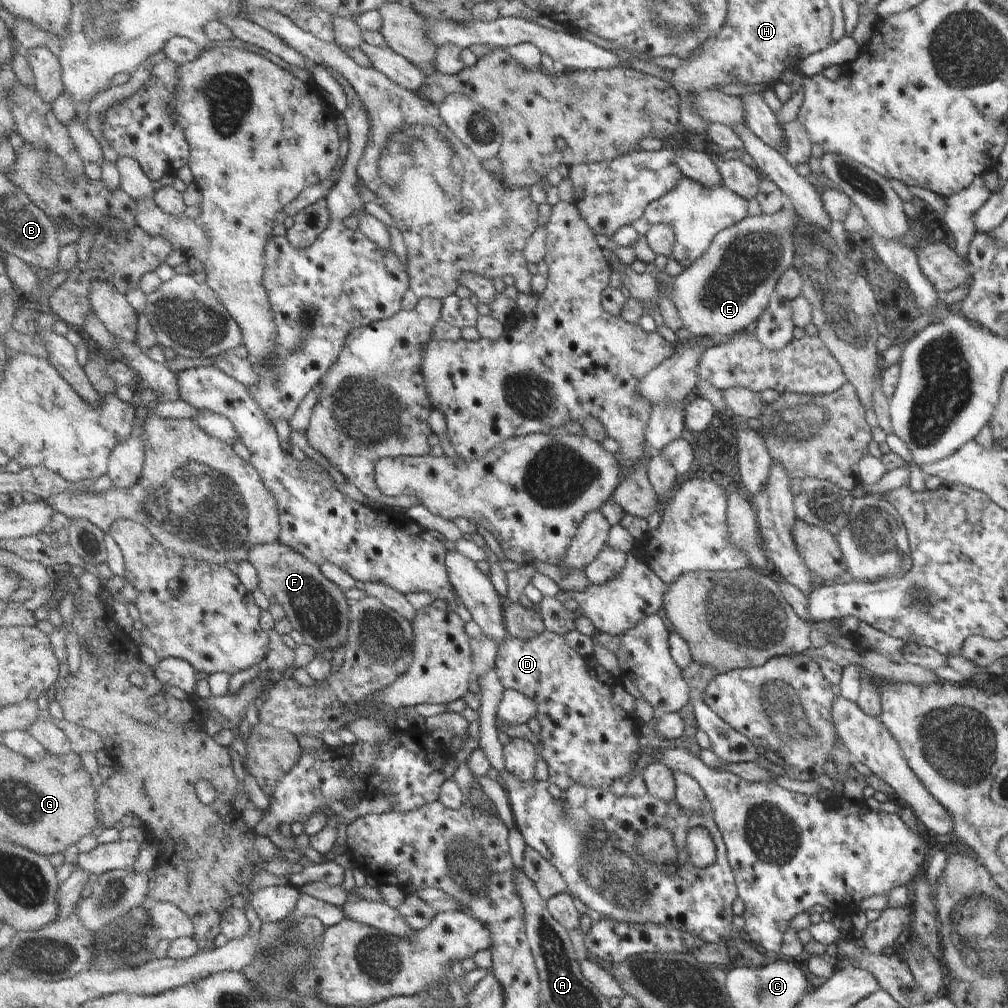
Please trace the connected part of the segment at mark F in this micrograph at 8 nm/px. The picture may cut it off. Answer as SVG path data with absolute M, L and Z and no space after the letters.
M279 541L256 545L249 561L258 573L258 589L271 605L283 607L292 629L301 633L304 643L317 653L336 652L347 645L351 625L349 600L337 584L326 578L319 565Z

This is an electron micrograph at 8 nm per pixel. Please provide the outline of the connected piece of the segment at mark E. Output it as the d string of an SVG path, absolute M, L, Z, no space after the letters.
M786 202L777 213L746 216L738 224L720 231L714 237L707 252L695 260L689 269L685 269L676 276L671 300L677 308L684 328L692 336L699 338L727 337L732 333L753 327L775 295L774 289L778 276L793 266L795 250L792 246L792 232L796 228L796 218L797 214Z

